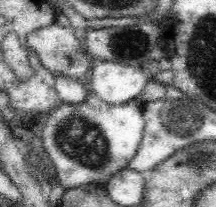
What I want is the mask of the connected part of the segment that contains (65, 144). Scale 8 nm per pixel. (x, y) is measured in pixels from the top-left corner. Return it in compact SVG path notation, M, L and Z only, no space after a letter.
M93 92L87 94L85 102L71 104L62 102L48 113L46 125L43 128L42 140L46 154L49 154L51 163L55 166L57 180L59 180L59 191L80 187L91 183L105 183L111 180L121 169L127 169L129 160L135 156L141 138L145 130L145 119L141 104L135 99L125 104L107 104Z

